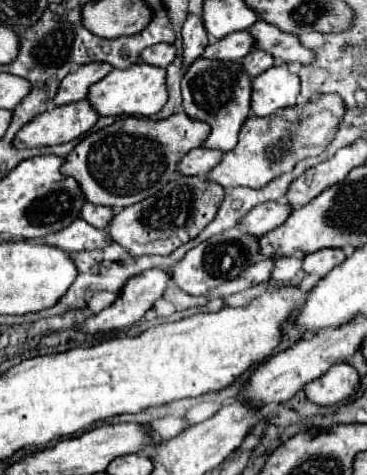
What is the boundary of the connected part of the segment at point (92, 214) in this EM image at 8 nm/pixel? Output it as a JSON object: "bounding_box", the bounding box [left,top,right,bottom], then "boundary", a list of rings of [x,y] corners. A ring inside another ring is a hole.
{"bounding_box":[80,203,114,231],"boundary":[[[84,203],[84,207],[80,209],[80,219],[86,219],[86,223],[90,223],[92,227],[102,229],[102,231],[106,231],[106,225],[112,215],[114,215],[112,209],[90,205],[90,203]]]}

